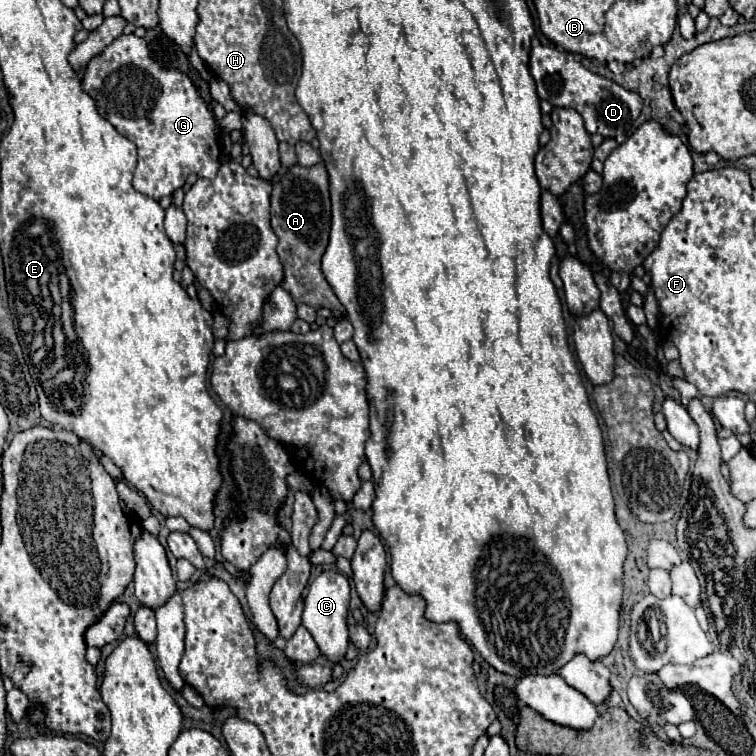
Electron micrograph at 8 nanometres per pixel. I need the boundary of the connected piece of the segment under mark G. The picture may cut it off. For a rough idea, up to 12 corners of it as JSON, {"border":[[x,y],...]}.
{"border":[[144,38],[90,60],[82,88],[138,146],[134,188],[172,196],[220,168],[216,120]]}

